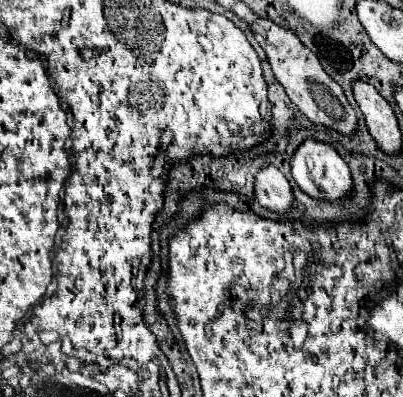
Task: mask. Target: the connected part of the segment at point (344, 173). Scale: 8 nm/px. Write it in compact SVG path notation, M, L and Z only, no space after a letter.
M306 140L296 154L292 156L292 176L296 180L296 184L314 200L322 200L322 202L336 202L340 198L350 198L352 190L354 190L354 182L352 182L352 174L348 164L342 160L342 156L324 142L318 140Z

